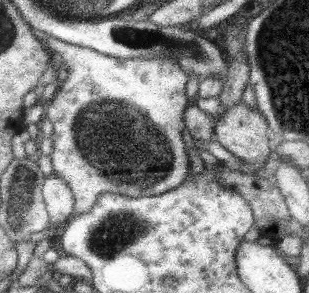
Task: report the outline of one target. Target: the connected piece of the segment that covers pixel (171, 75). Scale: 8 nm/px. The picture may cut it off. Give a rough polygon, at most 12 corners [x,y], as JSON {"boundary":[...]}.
{"boundary":[[36,36],[68,65],[48,104],[77,213],[192,169],[190,74]]}

